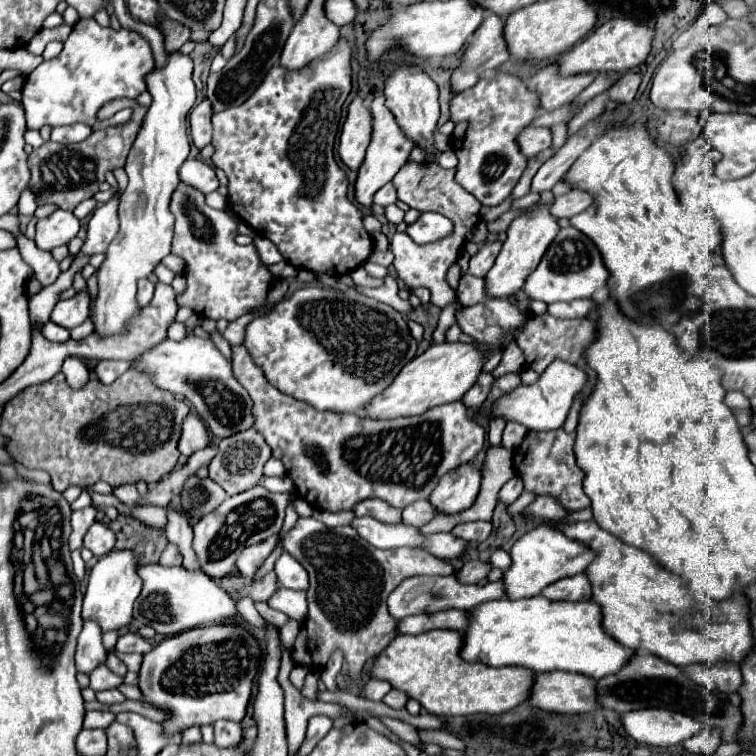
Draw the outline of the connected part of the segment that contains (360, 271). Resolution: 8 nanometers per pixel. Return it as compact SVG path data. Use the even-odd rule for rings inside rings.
M363 267L353 269L349 275L351 275L351 279L355 281L355 285L359 285L359 287L379 287L379 285L383 283L383 279L375 279L375 277L371 277Z

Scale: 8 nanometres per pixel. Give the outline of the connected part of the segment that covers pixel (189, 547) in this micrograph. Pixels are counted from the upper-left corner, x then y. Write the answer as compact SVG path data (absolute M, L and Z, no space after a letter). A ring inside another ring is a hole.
M167 507L167 539L169 543L177 545L183 555L183 567L187 571L201 571L199 561L193 551L193 529L189 523L187 513L183 513L177 507Z

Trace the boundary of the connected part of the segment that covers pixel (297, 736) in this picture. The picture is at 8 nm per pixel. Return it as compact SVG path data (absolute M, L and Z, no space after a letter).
M281 643L281 667L279 667L279 675L277 681L285 693L285 725L287 725L287 741L289 741L289 755L295 753L295 749L299 749L299 745L305 739L305 729L307 729L307 721L313 715L325 715L325 713L335 713L335 717L339 717L343 713L343 709L335 703L319 703L319 701L307 701L301 691L297 687L293 687L293 683L289 681L289 673L295 667L293 659L291 659L291 651Z

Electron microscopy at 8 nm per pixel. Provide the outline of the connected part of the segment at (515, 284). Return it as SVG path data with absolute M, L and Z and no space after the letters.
M537 207L537 209L517 217L511 223L511 227L507 229L507 241L503 243L503 249L501 249L493 269L485 277L487 297L507 299L507 297L515 295L517 291L521 291L527 275L531 271L535 271L535 267L539 265L539 261L541 261L543 253L547 251L549 243L555 239L555 235L557 235L557 219L551 217L549 207Z

